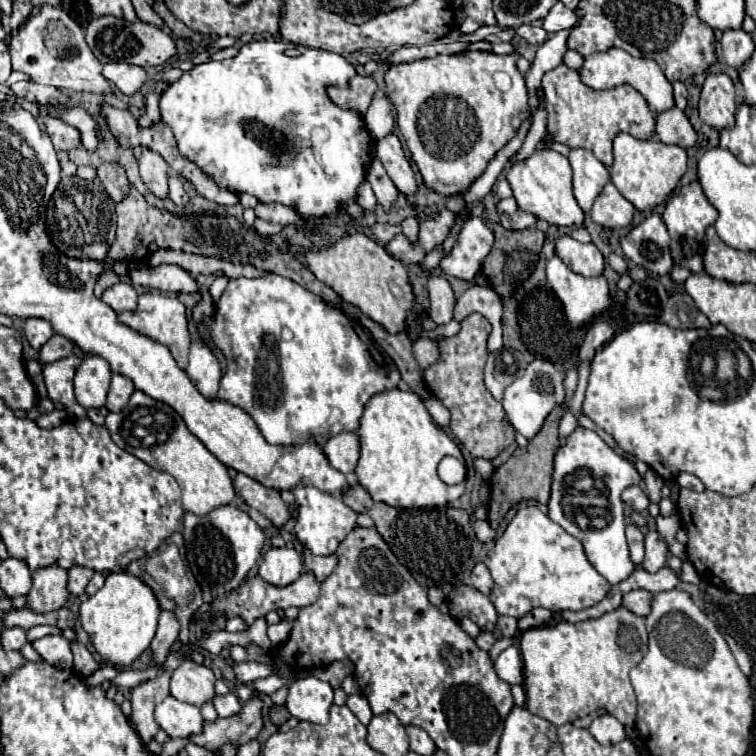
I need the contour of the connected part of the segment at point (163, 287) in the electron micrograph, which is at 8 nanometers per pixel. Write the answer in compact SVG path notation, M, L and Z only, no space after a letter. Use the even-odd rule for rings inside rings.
M160 264L156 268L138 268L128 272L134 284L144 288L156 288L160 292L198 292L200 286L184 268L174 264Z

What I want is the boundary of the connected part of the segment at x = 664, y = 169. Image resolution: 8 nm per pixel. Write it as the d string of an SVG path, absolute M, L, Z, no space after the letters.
M626 132L614 138L614 164L610 170L610 182L620 194L638 210L652 210L662 204L676 188L686 172L686 150L680 146L668 146L656 138L638 140Z

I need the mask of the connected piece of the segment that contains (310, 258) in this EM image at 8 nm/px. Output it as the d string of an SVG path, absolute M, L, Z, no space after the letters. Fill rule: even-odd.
M350 234L328 248L310 250L304 258L320 282L330 286L344 302L360 308L370 320L384 326L386 332L396 334L406 330L406 318L414 304L412 284L402 260L390 256L382 244L366 234Z

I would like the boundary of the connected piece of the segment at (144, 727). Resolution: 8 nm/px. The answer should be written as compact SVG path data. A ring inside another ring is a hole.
M164 672L158 678L142 682L140 686L136 686L132 690L130 720L132 720L132 724L144 744L148 744L156 736L156 732L160 730L154 720L154 708L170 694L168 682L170 682L170 672Z

